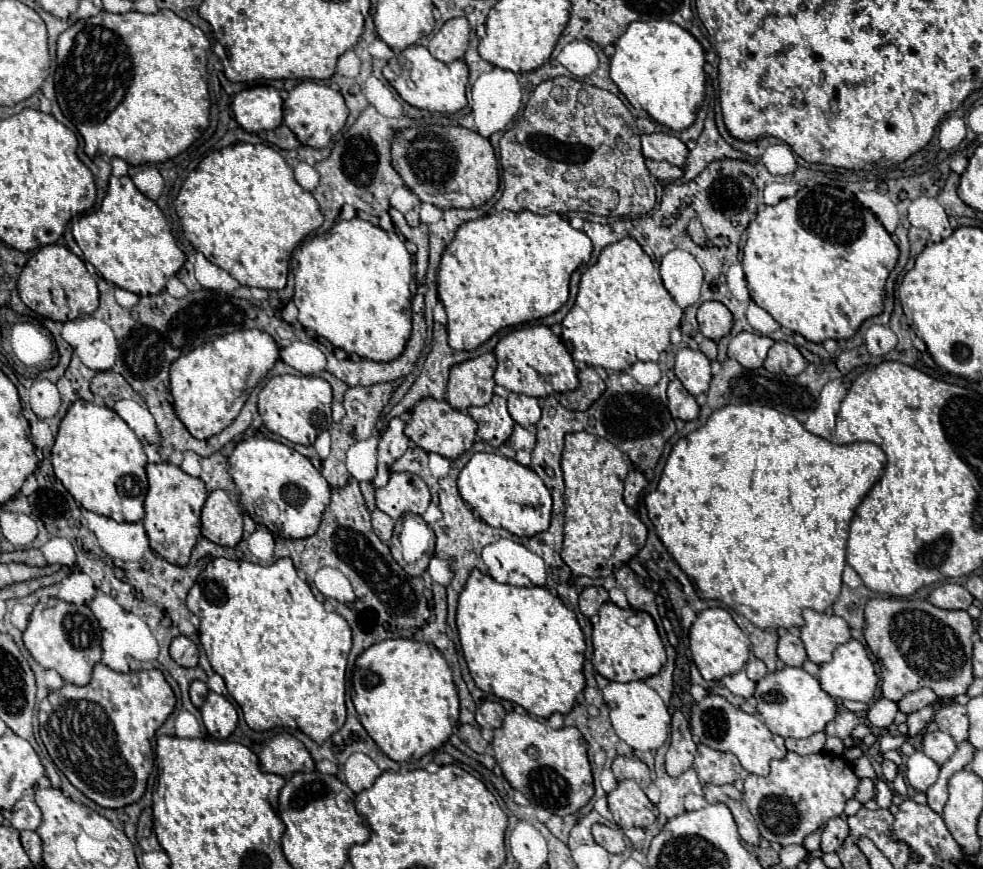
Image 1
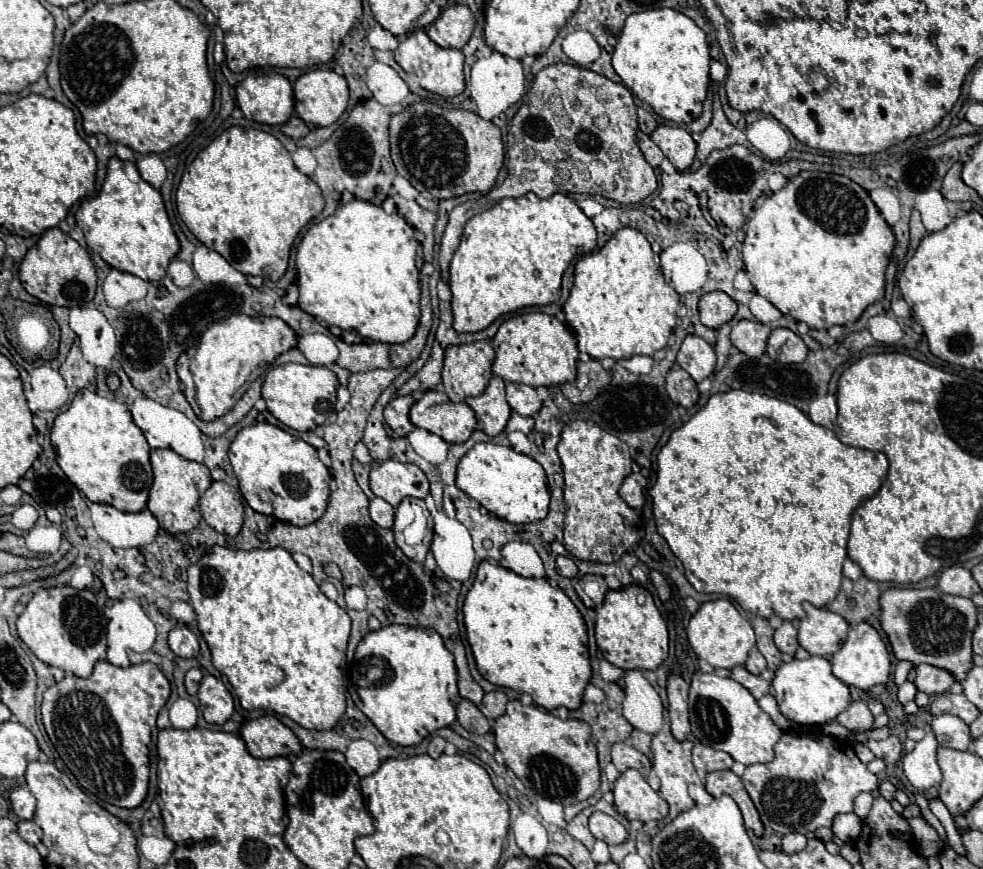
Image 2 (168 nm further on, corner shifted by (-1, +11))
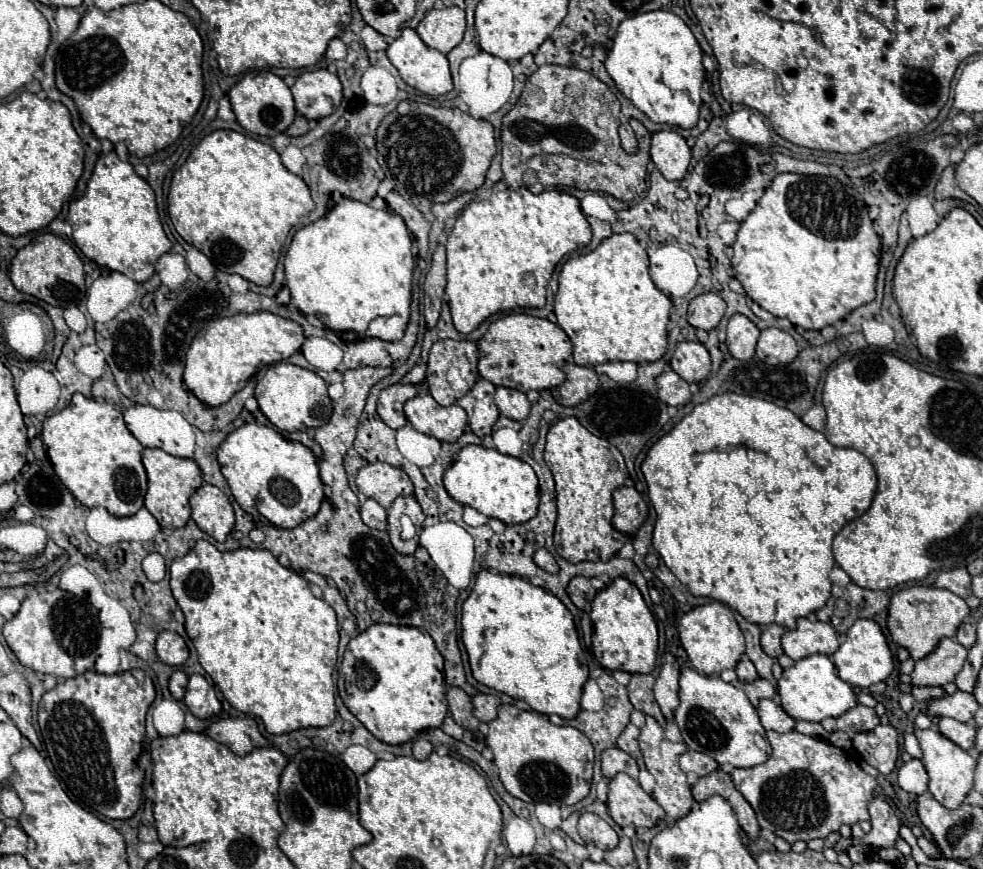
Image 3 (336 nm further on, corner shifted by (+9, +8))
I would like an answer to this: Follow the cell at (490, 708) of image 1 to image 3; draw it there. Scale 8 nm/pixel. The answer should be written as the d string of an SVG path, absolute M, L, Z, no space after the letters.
M478 693L472 698L473 713L479 721L489 723L497 717L497 707L501 705L501 699L497 695Z

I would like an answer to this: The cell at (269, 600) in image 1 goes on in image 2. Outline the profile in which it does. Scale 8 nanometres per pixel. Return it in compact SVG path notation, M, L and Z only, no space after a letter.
M213 546L209 554L205 554L197 564L189 566L187 570L189 580L187 580L187 590L191 596L191 606L197 614L197 626L205 638L205 642L209 644L211 656L213 656L213 664L215 668L225 674L239 698L239 704L245 710L271 710L275 714L281 716L289 716L291 720L295 720L299 726L309 728L309 730L331 730L335 726L335 722L343 716L345 710L345 688L343 688L343 666L345 666L345 650L347 650L347 640L349 640L349 630L351 630L351 618L347 614L347 610L339 608L337 602L331 602L315 584L313 576L305 570L301 570L293 556L283 550L283 548L269 548L269 550L229 550L223 546Z

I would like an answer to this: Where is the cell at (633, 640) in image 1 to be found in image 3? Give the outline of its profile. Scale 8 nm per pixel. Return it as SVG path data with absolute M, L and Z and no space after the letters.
M617 577L595 595L591 605L592 647L601 667L609 671L619 669L627 673L651 673L657 661L658 629L655 616L645 605L639 589L631 581Z

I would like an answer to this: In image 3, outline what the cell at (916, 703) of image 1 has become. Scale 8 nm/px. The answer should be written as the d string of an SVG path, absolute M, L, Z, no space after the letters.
M941 639L935 651L915 663L911 673L911 685L947 685L955 681L955 675L961 671L967 657L967 649L955 639Z

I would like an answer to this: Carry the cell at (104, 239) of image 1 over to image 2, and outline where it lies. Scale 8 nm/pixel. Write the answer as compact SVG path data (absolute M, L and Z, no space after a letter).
M117 156L109 160L101 192L81 202L75 220L85 234L87 246L95 254L109 266L139 276L141 280L161 280L169 262L179 252L179 240L167 218L161 194L139 176L133 162L119 160Z

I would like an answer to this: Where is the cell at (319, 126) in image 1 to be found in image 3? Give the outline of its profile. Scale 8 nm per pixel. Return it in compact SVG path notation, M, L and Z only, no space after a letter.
M327 69L305 71L297 77L291 93L295 97L297 111L307 119L321 119L331 115L343 99L339 77Z

